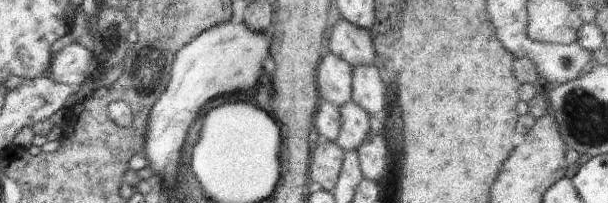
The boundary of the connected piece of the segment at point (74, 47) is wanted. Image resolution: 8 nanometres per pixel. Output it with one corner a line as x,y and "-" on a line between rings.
70,42
54,52
49,63
48,77
59,84
82,85
100,68
93,52
83,46

